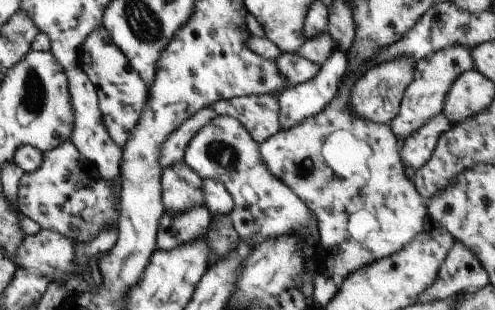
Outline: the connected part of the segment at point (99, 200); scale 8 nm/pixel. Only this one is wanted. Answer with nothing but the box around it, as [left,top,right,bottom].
[17,141,119,244]

